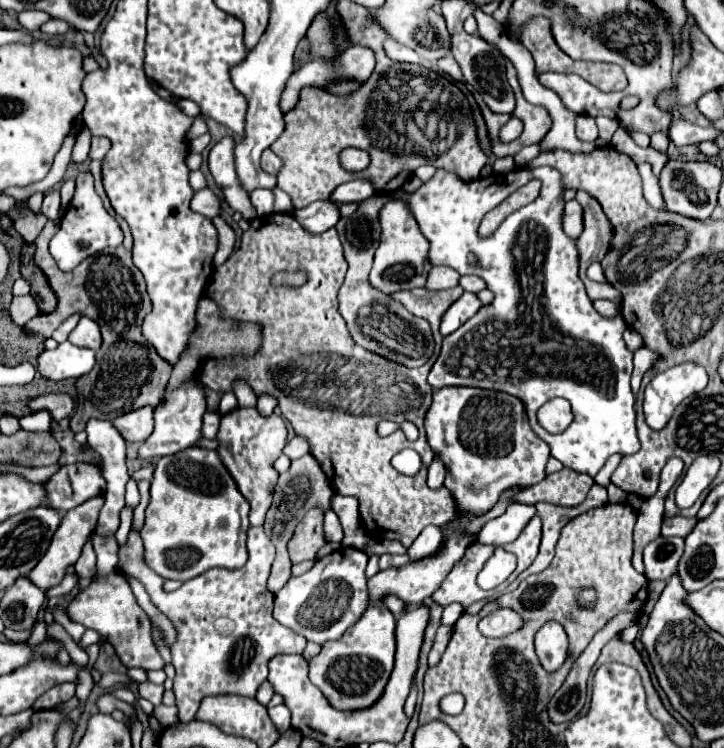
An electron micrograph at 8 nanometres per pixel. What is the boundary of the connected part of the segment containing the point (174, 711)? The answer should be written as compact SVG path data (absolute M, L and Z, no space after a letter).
M160 704L154 708L152 716L156 717L163 727L168 727L179 722L178 709L176 706L165 706Z

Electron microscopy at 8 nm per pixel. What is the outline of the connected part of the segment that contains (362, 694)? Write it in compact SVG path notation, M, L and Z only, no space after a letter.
M370 605L364 615L348 627L336 643L324 643L318 657L310 661L310 681L326 695L332 707L340 711L358 711L372 707L384 693L390 679L396 653L396 619L386 605Z

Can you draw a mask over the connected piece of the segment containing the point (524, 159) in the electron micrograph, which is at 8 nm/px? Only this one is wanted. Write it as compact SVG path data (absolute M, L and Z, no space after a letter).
M530 145L530 147L524 147L524 149L514 157L514 161L516 161L516 165L526 165L528 161L532 161L532 159L538 157L538 155L540 155L538 145Z

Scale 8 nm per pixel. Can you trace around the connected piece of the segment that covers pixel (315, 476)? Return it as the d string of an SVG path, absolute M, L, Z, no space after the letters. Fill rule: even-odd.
M304 455L304 457L296 459L296 461L292 461L290 471L280 475L278 485L276 485L276 493L274 493L274 503L272 503L272 507L270 507L268 515L266 515L266 523L264 523L264 531L266 531L266 535L270 535L270 539L272 539L274 547L276 547L276 559L274 559L274 565L272 565L270 579L268 579L268 589L272 593L280 591L280 587L284 587L284 583L292 575L292 571L290 571L292 563L290 563L286 545L288 545L290 537L294 535L294 529L300 523L300 519L306 515L306 511L310 511L314 507L320 507L322 511L326 511L324 515L324 535L326 535L326 541L330 541L330 543L340 543L342 541L344 531L342 531L338 515L330 509L330 497L332 497L332 487L328 483L328 477L320 469L316 459L312 459L312 455ZM300 493L306 493L306 499L298 499Z

